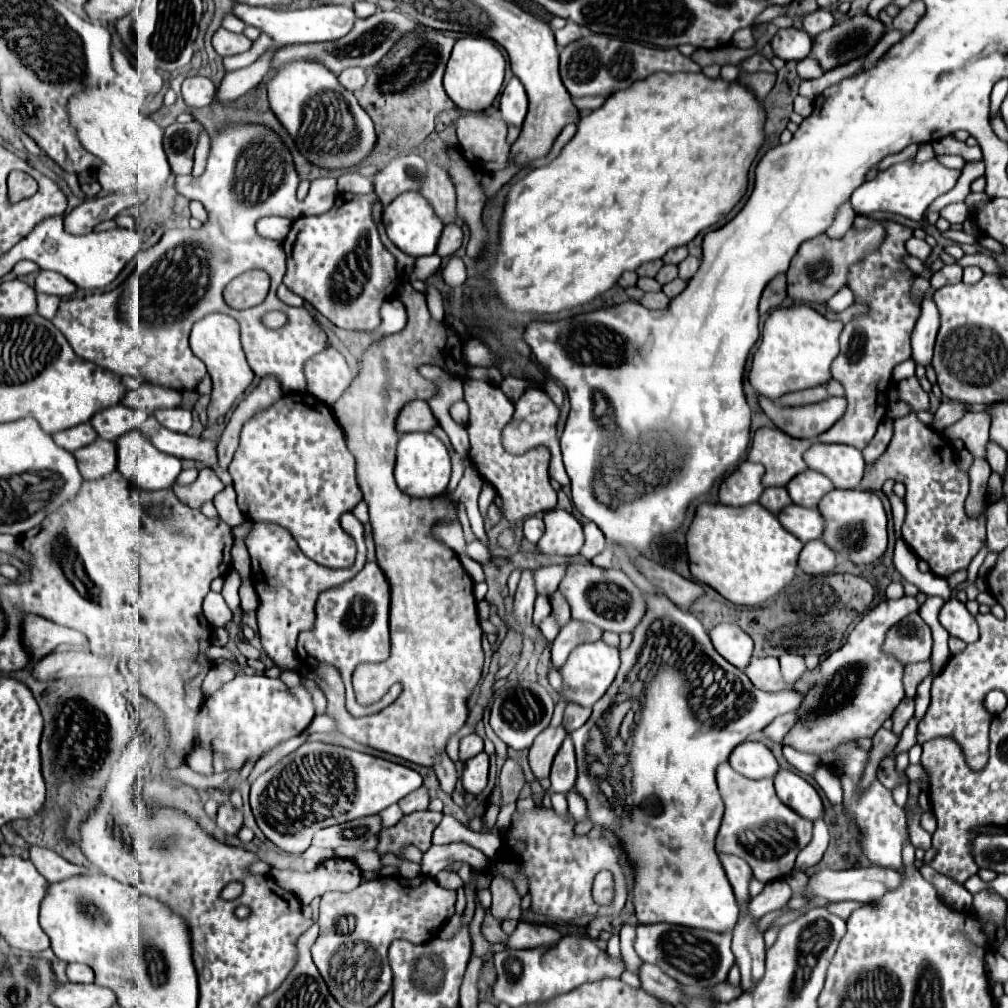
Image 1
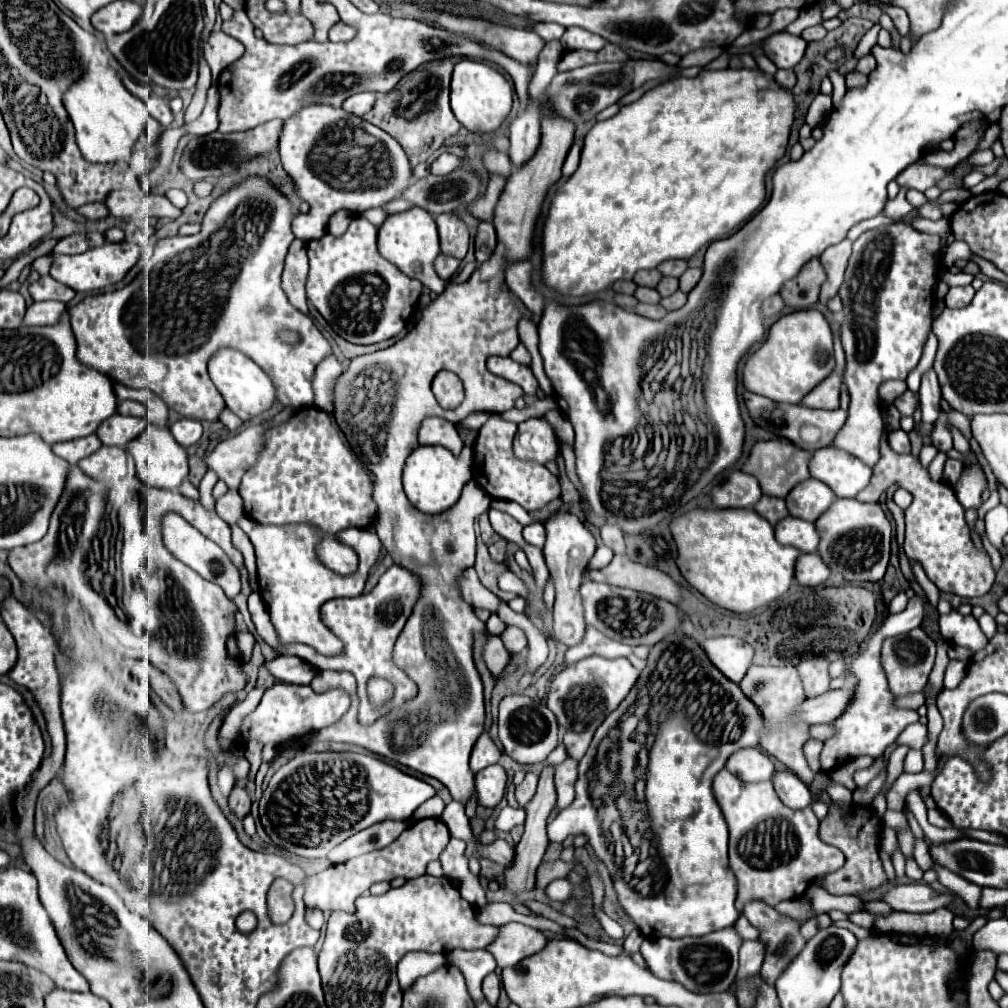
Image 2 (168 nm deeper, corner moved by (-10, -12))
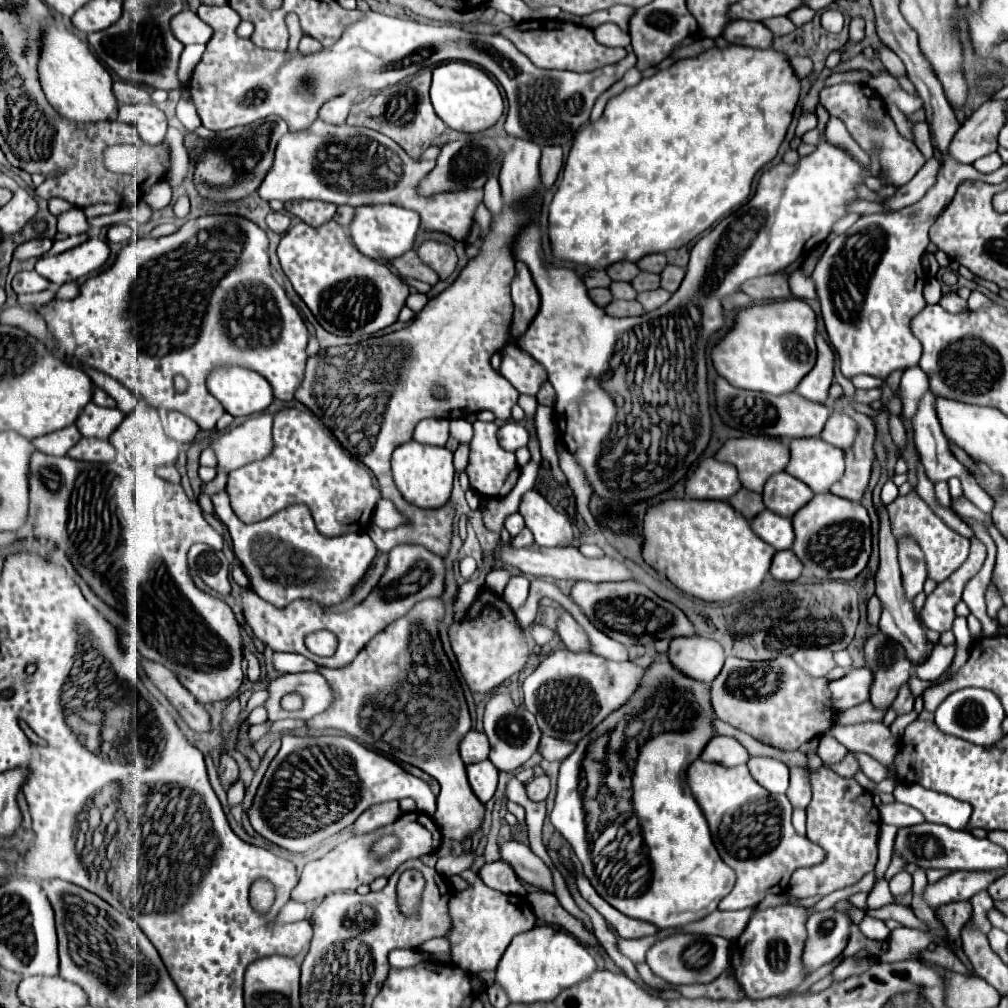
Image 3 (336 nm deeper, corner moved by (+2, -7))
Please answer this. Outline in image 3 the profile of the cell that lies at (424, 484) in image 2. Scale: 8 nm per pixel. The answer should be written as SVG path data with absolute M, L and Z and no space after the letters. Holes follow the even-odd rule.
M411 440L393 452L391 468L395 474L395 484L409 504L415 504L419 508L441 508L451 498L455 468L453 452L449 452L447 448L427 446Z

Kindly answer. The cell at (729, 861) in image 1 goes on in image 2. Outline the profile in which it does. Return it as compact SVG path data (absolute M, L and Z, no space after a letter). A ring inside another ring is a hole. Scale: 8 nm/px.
M757 899L745 903L741 915L745 915L751 925L761 929L759 939L767 943L767 955L761 967L761 977L773 985L781 971L805 945L805 939L799 935L799 923L777 913L773 907Z

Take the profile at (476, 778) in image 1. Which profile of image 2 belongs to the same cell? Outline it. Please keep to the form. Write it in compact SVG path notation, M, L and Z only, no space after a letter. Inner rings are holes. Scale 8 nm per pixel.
M501 765L485 767L475 775L475 791L479 805L493 809L505 795L505 783L507 783L507 773Z

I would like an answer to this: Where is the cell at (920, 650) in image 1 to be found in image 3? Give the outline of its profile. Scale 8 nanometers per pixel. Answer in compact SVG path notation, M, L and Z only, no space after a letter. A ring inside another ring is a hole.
M881 632L867 640L865 660L875 676L871 686L871 704L877 710L887 710L893 704L901 684L909 680L911 662L907 660L905 650Z

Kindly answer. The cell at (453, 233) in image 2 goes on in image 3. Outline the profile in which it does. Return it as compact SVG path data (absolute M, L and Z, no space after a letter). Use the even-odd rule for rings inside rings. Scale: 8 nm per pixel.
M427 240L419 246L417 252L427 266L433 266L433 270L439 274L439 280L447 280L457 268L457 254L449 244Z

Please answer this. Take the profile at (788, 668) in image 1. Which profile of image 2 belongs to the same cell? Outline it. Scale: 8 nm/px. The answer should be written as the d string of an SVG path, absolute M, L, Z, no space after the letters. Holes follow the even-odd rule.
M813 657L813 659L801 661L797 665L797 671L799 671L807 697L817 697L817 695L829 691L827 667L829 667L829 661L823 657Z

